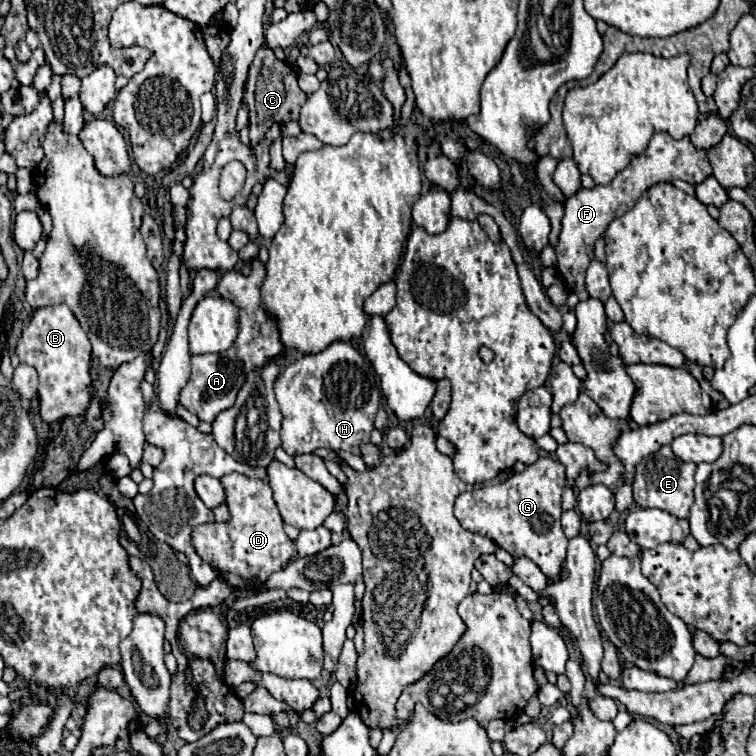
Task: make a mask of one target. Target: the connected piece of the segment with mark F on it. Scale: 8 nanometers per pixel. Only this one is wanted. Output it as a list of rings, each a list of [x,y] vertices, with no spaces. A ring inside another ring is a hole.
[[[656,132],[648,144],[648,148],[632,156],[630,164],[614,176],[614,180],[606,186],[596,184],[594,188],[580,188],[572,198],[566,200],[566,212],[562,218],[562,232],[560,242],[556,246],[558,256],[558,270],[566,282],[566,288],[574,292],[580,300],[588,298],[586,286],[584,286],[584,274],[594,258],[594,244],[598,238],[604,236],[608,224],[622,216],[628,208],[634,208],[638,198],[648,190],[650,186],[658,182],[670,182],[674,178],[680,178],[688,184],[700,184],[712,174],[710,162],[706,158],[706,150],[700,150],[692,144],[690,136],[684,136],[680,140],[674,140],[666,132]]]

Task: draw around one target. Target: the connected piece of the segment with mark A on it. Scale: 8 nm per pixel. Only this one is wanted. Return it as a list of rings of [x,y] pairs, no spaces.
[[[260,260],[252,262],[250,276],[242,276],[240,272],[226,272],[218,282],[218,294],[230,302],[234,302],[240,308],[240,332],[234,344],[226,352],[218,354],[196,354],[192,356],[192,374],[188,384],[180,392],[180,404],[194,412],[204,422],[214,422],[214,418],[222,412],[234,406],[236,392],[244,384],[246,372],[260,368],[266,364],[266,360],[278,358],[284,354],[284,346],[278,338],[278,328],[272,318],[266,316],[262,308],[260,298],[260,286],[266,276],[266,268]]]

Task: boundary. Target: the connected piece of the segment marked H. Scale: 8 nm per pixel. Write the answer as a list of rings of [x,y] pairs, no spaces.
[[[334,342],[320,354],[298,358],[282,370],[274,392],[284,416],[280,432],[282,448],[290,456],[308,454],[316,448],[332,448],[360,456],[360,446],[370,442],[376,410],[380,406],[380,392],[374,368],[350,342]]]

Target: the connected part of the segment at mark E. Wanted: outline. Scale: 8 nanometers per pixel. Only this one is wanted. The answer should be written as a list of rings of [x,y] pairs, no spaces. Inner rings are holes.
[[[662,446],[654,454],[642,458],[634,472],[632,492],[634,502],[642,508],[658,508],[664,510],[676,518],[688,518],[688,510],[694,504],[694,474],[696,464],[694,462],[682,462],[670,446]]]

